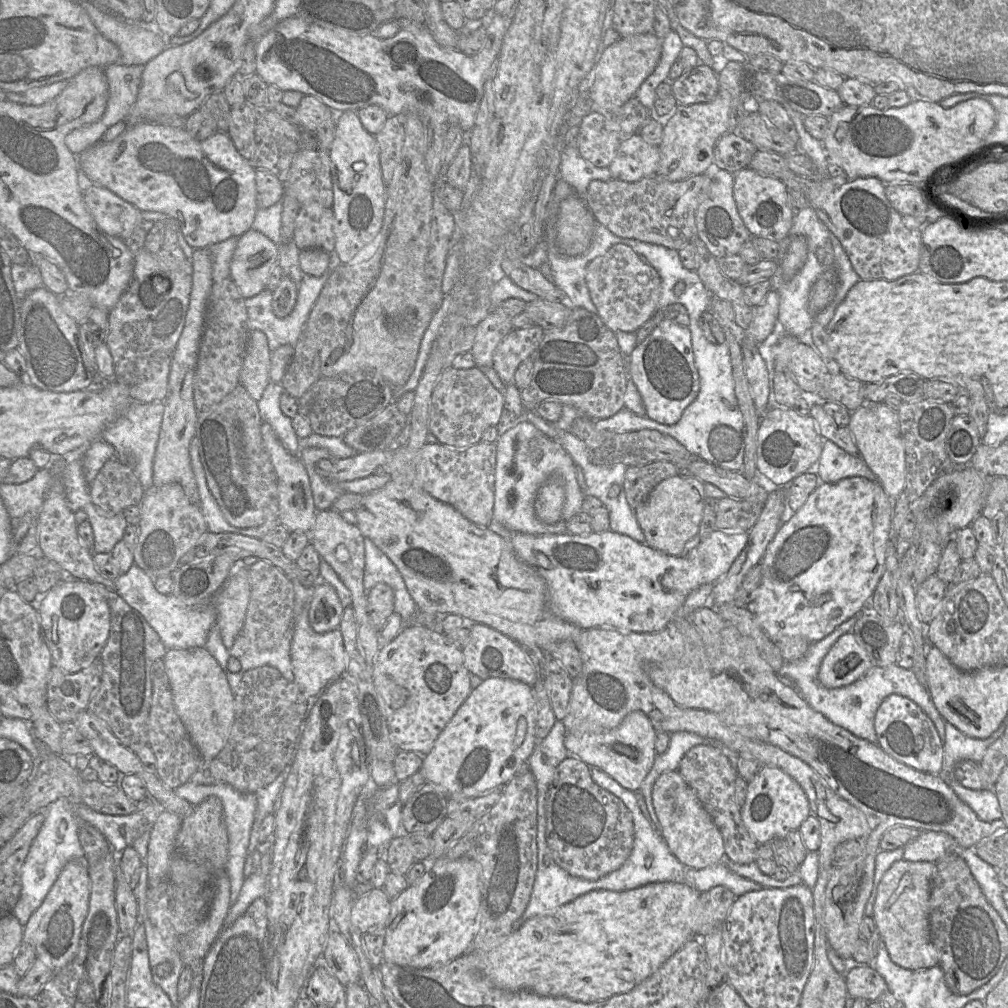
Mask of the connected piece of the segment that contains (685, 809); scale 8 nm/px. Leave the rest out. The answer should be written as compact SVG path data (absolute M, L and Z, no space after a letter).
M678 771L665 772L657 778L652 788L652 802L662 827L662 838L680 863L698 870L724 860L720 830Z

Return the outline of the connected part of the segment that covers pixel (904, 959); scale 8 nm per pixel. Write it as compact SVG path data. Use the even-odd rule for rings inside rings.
M902 858L891 865L878 885L872 917L890 959L905 969L922 970L939 965L929 925L929 900L935 869L933 862Z

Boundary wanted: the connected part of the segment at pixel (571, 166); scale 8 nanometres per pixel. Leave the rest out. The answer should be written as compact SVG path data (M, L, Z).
M565 147L561 154L560 176L578 195L585 195L592 180L612 179L609 167L596 167L585 160L573 147Z

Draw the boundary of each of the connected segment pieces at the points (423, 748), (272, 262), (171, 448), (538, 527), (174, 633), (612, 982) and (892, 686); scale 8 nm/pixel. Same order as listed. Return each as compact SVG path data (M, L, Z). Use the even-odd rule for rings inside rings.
M405 625L394 639L384 643L375 656L371 670L391 741L398 750L415 752L421 756L431 751L439 734L472 690L470 672L465 667L461 649L453 645L442 631L417 625Z
M253 228L238 237L230 263L230 278L244 299L266 289L270 271L278 263L278 255L279 245Z
M209 248L196 249L191 262L193 274L190 301L185 324L170 363L168 395L164 401L162 425L153 460L153 485L177 483L181 485L192 502L199 503L199 493L191 467L189 449L192 439L196 436L198 416L193 396L194 375L204 328L206 304L214 283L212 279L212 254Z
M563 405L561 417L556 422L549 422L540 417L537 411L524 411L524 419L516 426L500 435L496 441L496 469L494 482L494 505L492 521L505 526L509 531L526 534L561 534L567 532L566 522L581 510L586 496L577 481L576 464L568 452L559 443L559 432L570 431L573 421L581 414L576 408ZM551 477L557 477L565 489L565 502L561 519L554 524L540 521L534 510L534 501L539 488Z
M137 565L115 580L115 589L157 632L167 650L205 647L209 631L216 623L216 609L213 606L187 606L172 594L160 594L155 589L155 582Z
M657 882L626 891L593 890L565 904L556 912L536 916L527 920L523 926L512 932L497 947L483 951L486 956L485 976L496 987L508 991L529 990L541 996L566 997L574 1001L592 1003L606 1000L612 996L626 993L655 973L685 943L696 935L691 930L692 914L697 910L700 892L685 882Z
M865 610L843 622L825 638L812 642L802 658L784 662L777 674L778 677L785 683L794 685L807 703L815 711L822 713L832 723L872 743L877 743L874 720L880 704L891 694L903 695L918 704L929 716L938 731L940 739L944 742L945 734L941 726L941 723L944 723L944 719L931 700L928 689L920 684L911 669L902 668L897 663L885 667L873 666L863 677L843 687L826 688L820 683L818 673L823 659L842 635L853 630L854 624Z

